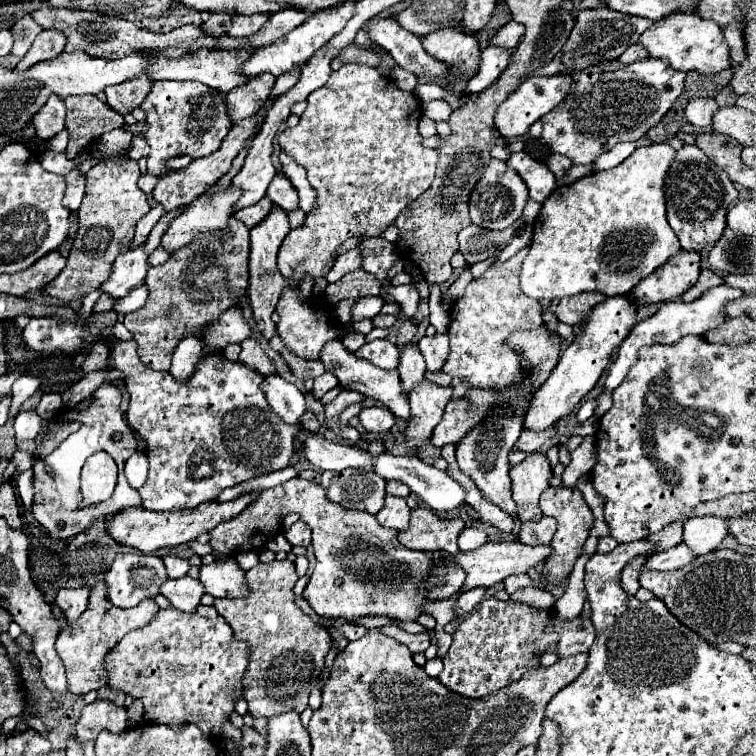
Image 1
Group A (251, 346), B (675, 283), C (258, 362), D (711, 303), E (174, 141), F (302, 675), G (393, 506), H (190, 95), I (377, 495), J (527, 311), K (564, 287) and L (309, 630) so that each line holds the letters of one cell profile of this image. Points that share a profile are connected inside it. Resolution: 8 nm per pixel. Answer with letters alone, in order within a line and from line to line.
A C
B
D
E H
F L
G
I
J
K

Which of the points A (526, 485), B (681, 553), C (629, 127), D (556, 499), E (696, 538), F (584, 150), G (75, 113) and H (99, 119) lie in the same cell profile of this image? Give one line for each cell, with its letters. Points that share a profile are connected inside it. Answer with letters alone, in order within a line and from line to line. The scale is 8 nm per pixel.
A
B
C F
D
E
G H

